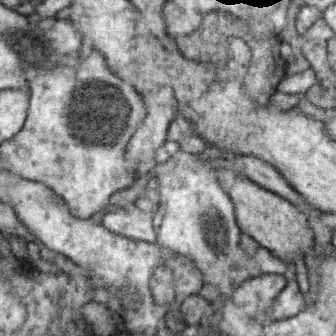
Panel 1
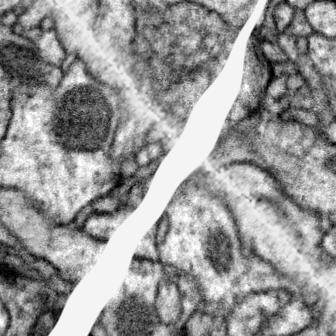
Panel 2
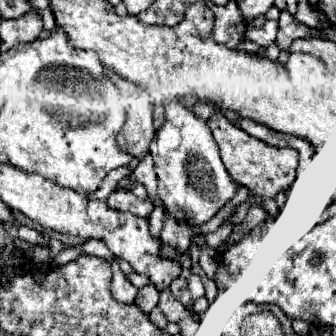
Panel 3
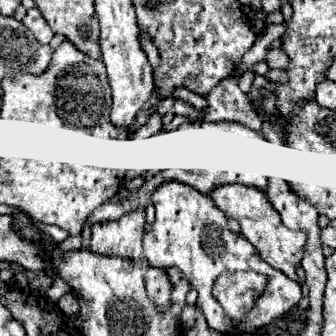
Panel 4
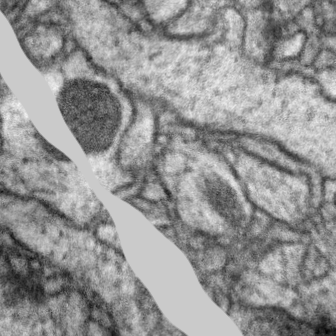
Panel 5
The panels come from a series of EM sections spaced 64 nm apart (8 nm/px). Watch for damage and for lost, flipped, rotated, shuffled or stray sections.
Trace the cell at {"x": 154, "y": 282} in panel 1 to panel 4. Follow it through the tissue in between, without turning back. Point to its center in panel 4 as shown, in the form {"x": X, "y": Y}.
{"x": 158, "y": 286}

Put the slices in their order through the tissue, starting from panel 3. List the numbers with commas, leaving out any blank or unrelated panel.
3, 5, 1, 2, 4

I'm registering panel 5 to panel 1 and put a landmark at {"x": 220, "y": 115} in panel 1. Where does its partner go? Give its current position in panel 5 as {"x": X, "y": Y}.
{"x": 212, "y": 96}

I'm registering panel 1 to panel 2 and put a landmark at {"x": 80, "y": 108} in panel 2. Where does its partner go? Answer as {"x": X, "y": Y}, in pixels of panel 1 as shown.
{"x": 98, "y": 102}

